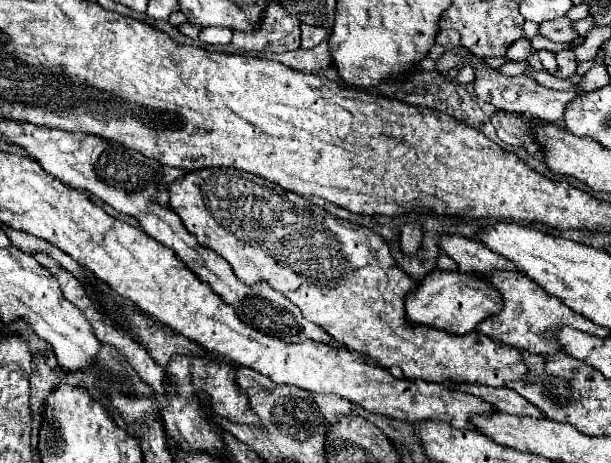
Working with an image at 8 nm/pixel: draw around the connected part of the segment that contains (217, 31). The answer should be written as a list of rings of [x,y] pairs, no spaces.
[[[203,27],[199,33],[199,39],[209,45],[229,45],[231,43],[231,29],[225,27]]]

